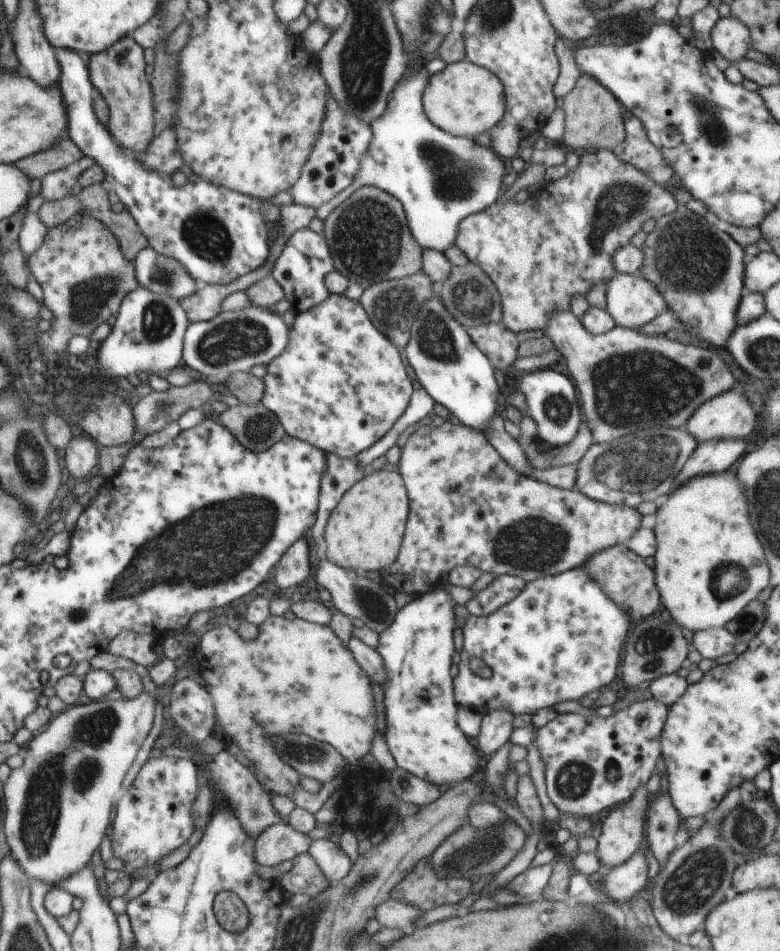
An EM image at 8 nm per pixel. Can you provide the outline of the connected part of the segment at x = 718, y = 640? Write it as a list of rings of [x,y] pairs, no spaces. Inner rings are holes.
[[[721,627],[694,632],[694,638],[692,638],[690,646],[702,655],[702,659],[721,662],[731,658],[738,642],[734,634],[731,634],[725,627]]]

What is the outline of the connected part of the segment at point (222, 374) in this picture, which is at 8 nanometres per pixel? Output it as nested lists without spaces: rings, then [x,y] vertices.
[[[255,306],[221,312],[209,321],[190,323],[183,338],[183,368],[200,375],[209,384],[220,383],[234,372],[250,373],[252,367],[268,365],[288,344],[290,330],[280,313]]]

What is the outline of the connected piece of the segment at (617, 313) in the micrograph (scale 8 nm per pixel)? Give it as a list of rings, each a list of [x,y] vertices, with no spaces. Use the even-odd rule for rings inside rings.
[[[618,273],[608,282],[606,305],[616,327],[637,329],[667,310],[667,302],[642,275]]]

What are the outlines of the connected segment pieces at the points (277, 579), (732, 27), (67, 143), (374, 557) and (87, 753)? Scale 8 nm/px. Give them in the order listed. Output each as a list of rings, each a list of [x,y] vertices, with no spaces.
[[[298,538],[274,568],[273,586],[278,589],[288,589],[301,585],[310,576],[311,565],[309,547],[305,538]]]
[[[720,18],[711,32],[713,48],[734,66],[751,48],[751,34],[738,18]]]
[[[62,138],[62,142],[58,146],[54,146],[54,150],[48,150],[48,152],[34,154],[30,158],[18,160],[18,162],[15,162],[15,165],[28,178],[42,179],[46,174],[62,170],[62,168],[78,162],[84,156],[83,152],[72,140]]]
[[[385,467],[380,471],[368,470],[360,482],[356,482],[344,496],[338,506],[332,510],[324,532],[323,554],[337,566],[347,570],[362,570],[376,576],[394,564],[398,558],[408,517],[410,516],[409,495],[402,476],[395,468]]]
[[[142,692],[137,698],[82,700],[54,715],[44,729],[28,740],[24,763],[11,770],[3,783],[3,828],[9,850],[29,880],[55,886],[91,863],[110,826],[114,796],[122,788],[125,775],[152,729],[155,703],[155,696],[148,692]]]

